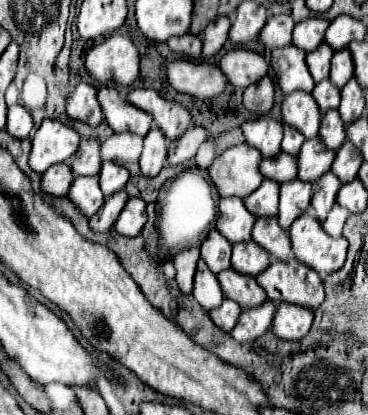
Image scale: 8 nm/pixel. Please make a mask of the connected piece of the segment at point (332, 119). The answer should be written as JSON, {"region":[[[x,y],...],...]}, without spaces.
{"region":[[[330,110],[322,116],[320,138],[332,150],[338,150],[338,146],[342,146],[342,142],[346,140],[346,126],[342,118],[338,118],[338,110]]]}

